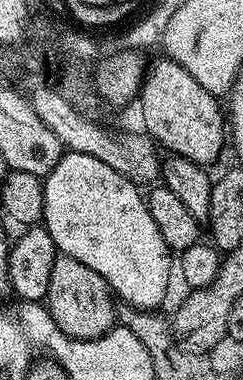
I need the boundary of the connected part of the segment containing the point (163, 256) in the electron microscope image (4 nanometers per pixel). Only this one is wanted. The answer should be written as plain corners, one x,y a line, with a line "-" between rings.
67,151
44,177
42,220
59,253
76,258
76,262
84,262
84,266
96,270
121,303
147,310
163,307
161,304
170,288
172,253
160,234
160,226
156,226
156,222
152,222
152,214
148,214
145,195
133,180
112,170
112,166
104,166
104,162
100,162
100,158
92,158
92,154

